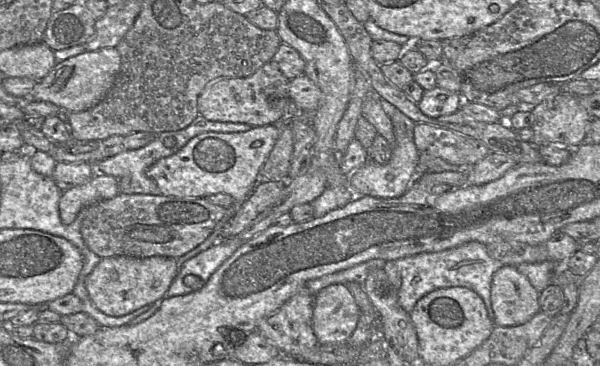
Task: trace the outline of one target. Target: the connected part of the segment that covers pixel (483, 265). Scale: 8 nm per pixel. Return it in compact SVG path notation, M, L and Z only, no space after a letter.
M472 241L440 252L420 253L396 261L401 272L402 285L398 290L400 306L410 314L417 301L426 294L449 287L466 287L483 299L489 318L494 322L491 303L491 283L494 273L504 266L488 254L486 245Z

